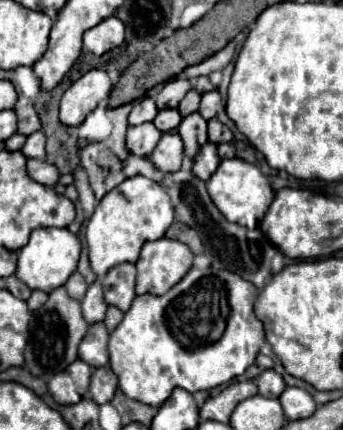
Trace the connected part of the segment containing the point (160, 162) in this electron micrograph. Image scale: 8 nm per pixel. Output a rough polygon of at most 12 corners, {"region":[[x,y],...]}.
{"region":[[166,132],[154,152],[152,164],[162,172],[182,166],[182,140]]}

